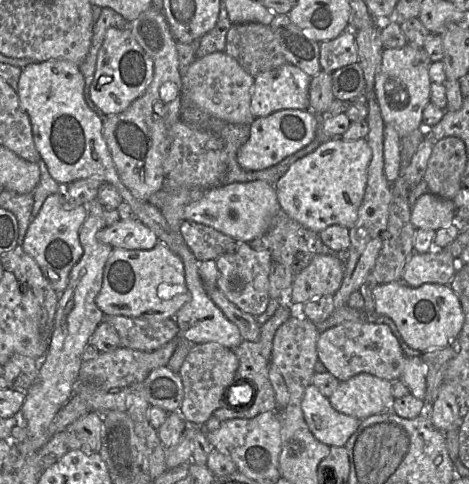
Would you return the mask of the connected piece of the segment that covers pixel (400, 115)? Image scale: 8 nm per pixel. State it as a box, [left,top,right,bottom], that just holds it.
[374,43,432,138]

